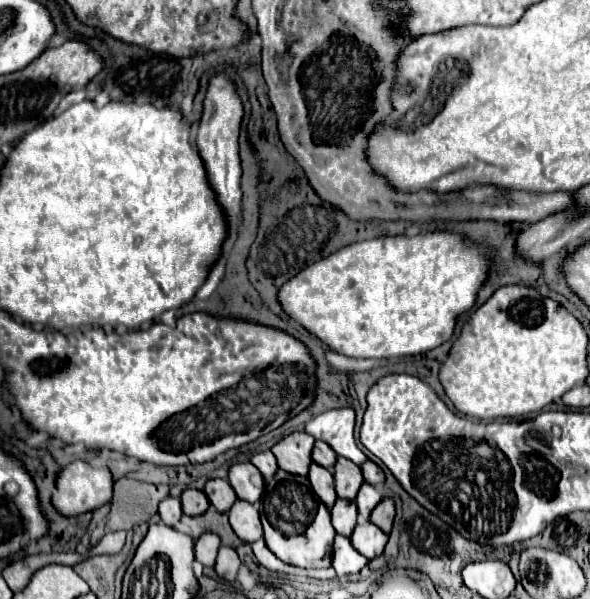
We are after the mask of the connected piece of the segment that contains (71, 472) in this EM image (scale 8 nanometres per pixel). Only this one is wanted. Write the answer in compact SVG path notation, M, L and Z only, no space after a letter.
M76 460L60 472L52 504L66 516L78 516L110 502L114 478L110 468L94 468Z

